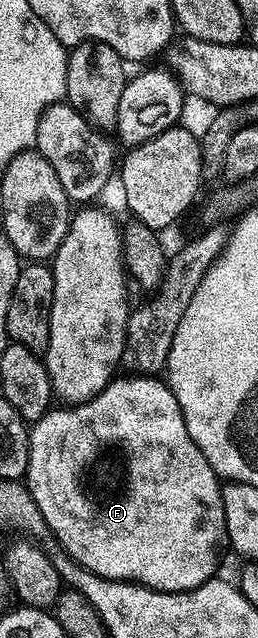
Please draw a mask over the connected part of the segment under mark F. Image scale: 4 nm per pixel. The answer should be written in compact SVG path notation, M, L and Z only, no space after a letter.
M157 376L114 377L108 386L87 402L70 405L65 410L50 409L39 421L32 423L29 432L29 472L27 485L29 495L35 500L43 520L49 526L50 535L74 558L84 570L98 574L100 578L112 578L114 582L132 582L138 586L147 586L151 590L165 590L169 594L179 594L193 590L209 581L218 573L221 553L227 550L227 520L223 512L222 483L217 474L207 464L207 456L199 452L195 440L187 432L183 412L169 391L168 385Z

